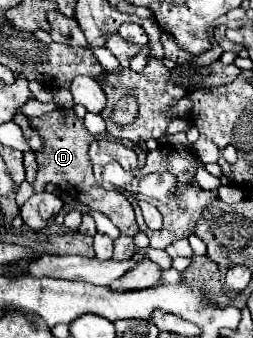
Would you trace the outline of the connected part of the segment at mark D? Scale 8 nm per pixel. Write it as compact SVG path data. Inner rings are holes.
M59 108L59 110L53 110L53 112L41 116L41 118L29 118L29 120L31 120L29 124L39 132L39 136L41 136L41 140L43 140L43 148L35 152L35 156L37 156L37 164L39 164L39 172L37 172L37 178L35 178L35 182L33 182L35 192L43 192L43 190L45 190L45 184L51 182L51 184L55 184L55 186L59 186L59 188L67 188L67 194L69 194L69 196L73 196L75 200L87 204L91 210L99 210L99 212L103 212L105 216L109 216L109 220L121 230L119 238L113 242L113 246L115 246L115 248L113 248L113 260L129 260L129 258L133 258L133 248L135 248L135 244L133 244L133 236L135 236L137 230L139 230L137 224L135 224L135 212L133 212L133 206L131 206L131 202L127 202L127 198L125 198L119 190L109 192L109 190L105 190L101 184L95 182L93 172L91 172L91 162L89 162L89 156L87 156L89 144L91 144L93 140L99 140L102 137L109 137L109 135L93 136L93 134L85 128L83 120L77 118L75 112L69 110L69 108Z

